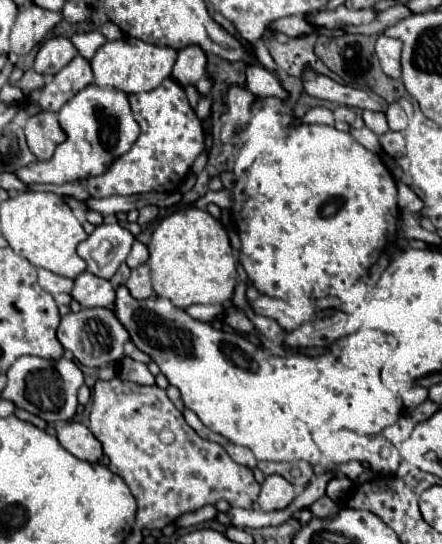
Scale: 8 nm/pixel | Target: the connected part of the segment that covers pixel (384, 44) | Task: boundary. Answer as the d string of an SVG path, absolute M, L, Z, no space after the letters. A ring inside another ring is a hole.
M380 34L375 44L375 52L383 72L395 80L401 78L401 48L401 40L389 38L385 34Z

